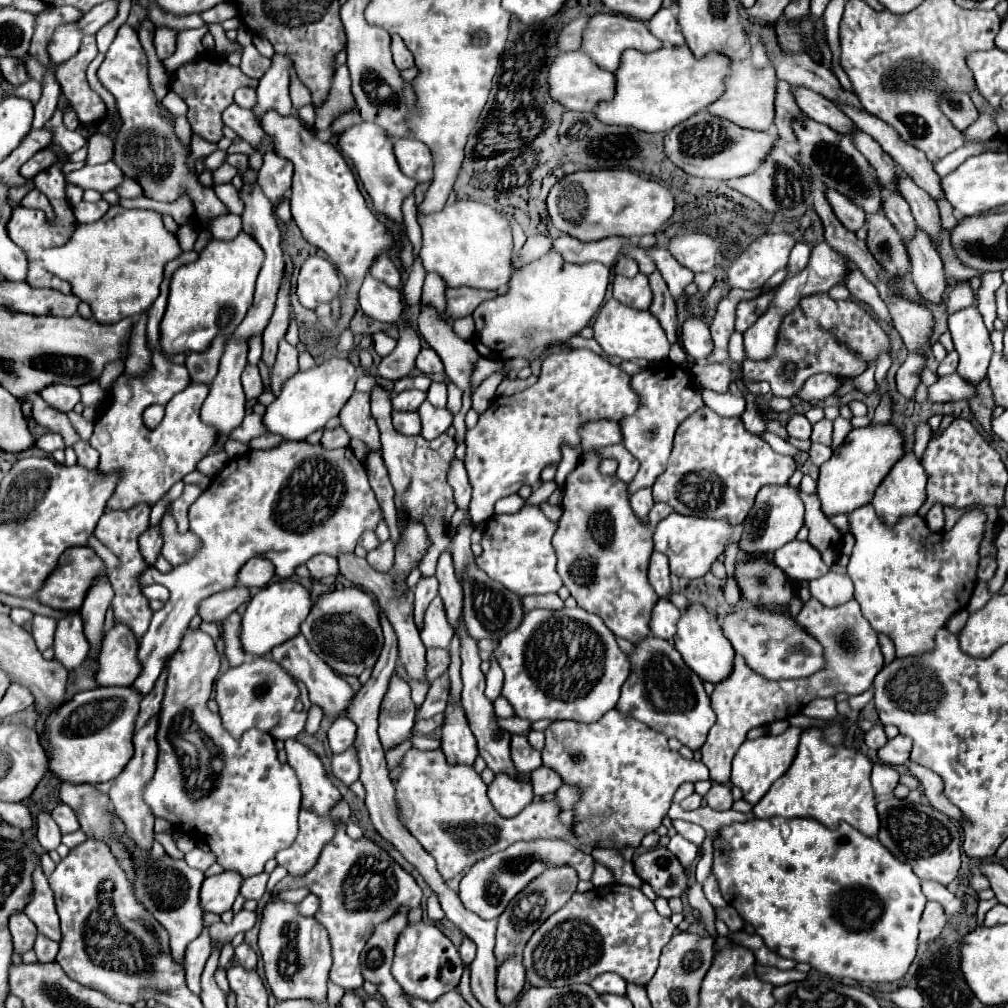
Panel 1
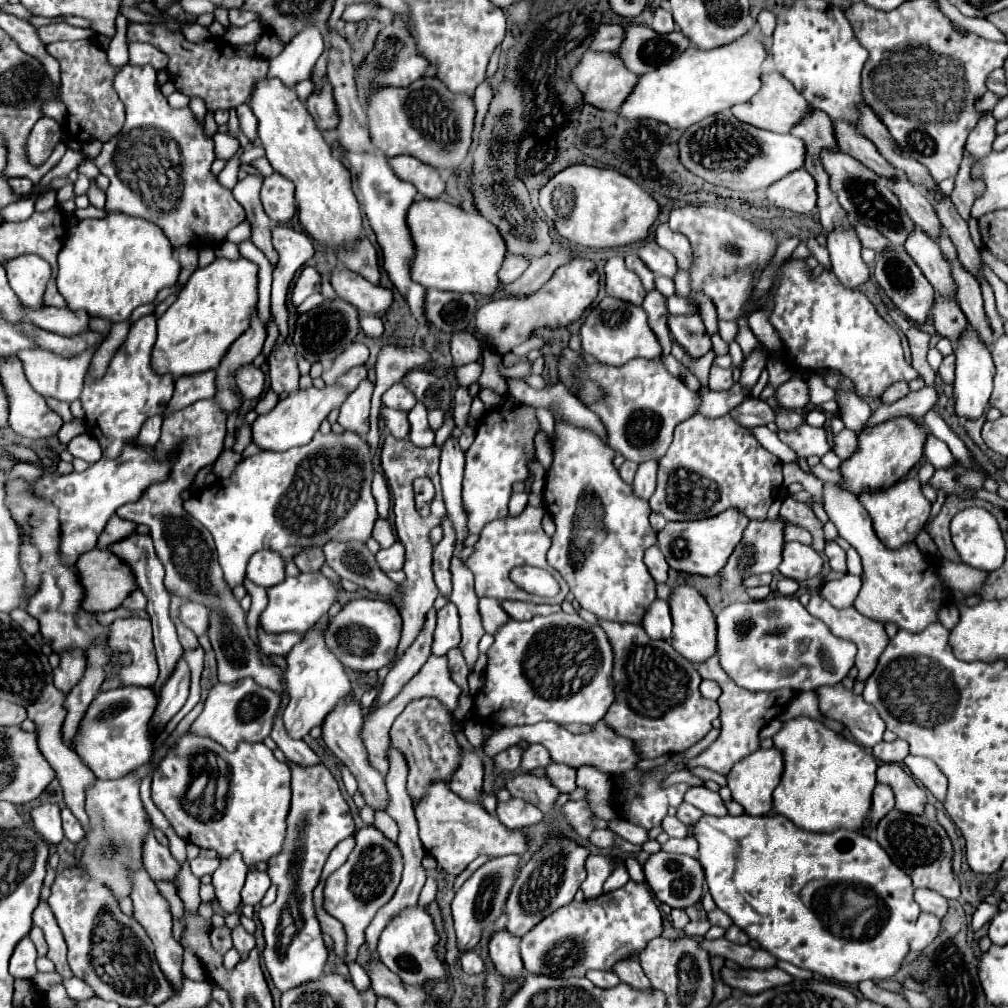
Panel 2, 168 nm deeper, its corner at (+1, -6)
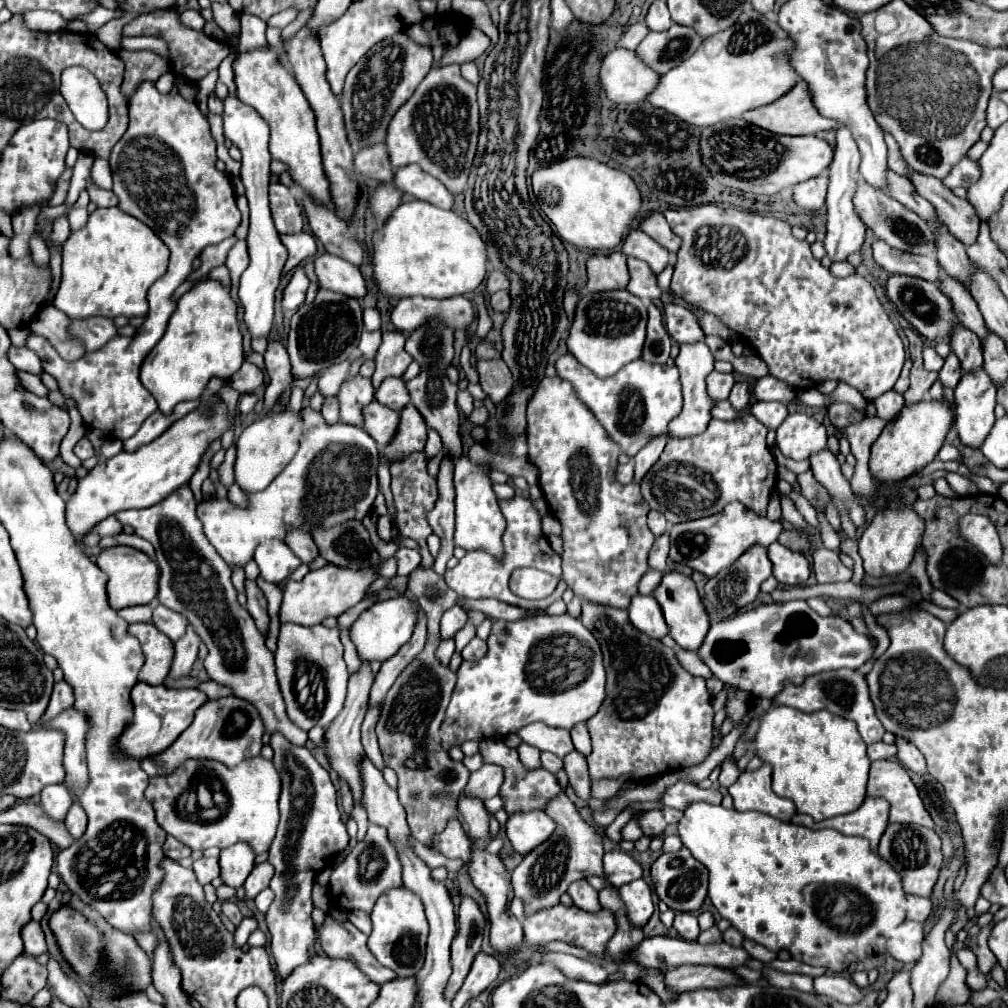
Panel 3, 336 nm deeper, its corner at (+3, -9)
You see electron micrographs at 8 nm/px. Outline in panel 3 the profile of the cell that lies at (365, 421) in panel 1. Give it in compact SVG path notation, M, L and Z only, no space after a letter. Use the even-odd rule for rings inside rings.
M356 375L356 377L346 377L340 391L338 391L338 401L340 401L340 421L350 423L350 425L362 425L362 407L368 405L374 399L374 387L372 381Z

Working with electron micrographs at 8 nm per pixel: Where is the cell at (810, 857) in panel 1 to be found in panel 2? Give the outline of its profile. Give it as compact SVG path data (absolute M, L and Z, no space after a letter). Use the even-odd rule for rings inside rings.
M742 814L742 816L724 816L724 818L702 816L694 824L694 838L700 844L698 862L702 864L702 868L706 872L706 882L708 882L708 888L710 888L710 894L712 894L716 906L720 910L724 910L732 918L732 922L750 936L750 940L756 940L760 944L760 948L768 950L778 960L786 960L786 962L790 962L790 964L794 964L798 968L812 970L814 974L820 974L820 976L824 976L828 980L836 980L838 984L850 984L852 986L852 984L860 984L864 980L880 982L880 980L892 978L898 972L898 968L900 968L902 960L906 958L906 954L910 952L910 936L912 936L914 924L916 924L916 920L920 916L920 908L918 908L918 904L914 900L912 880L910 880L910 876L906 876L906 872L902 872L890 860L890 856L880 848L880 844L876 840L872 840L872 838L860 834L860 832L844 830L844 828L842 830L836 830L836 832L830 832L830 834L824 834L824 832L808 832L808 830L796 828L788 818L778 816L778 814L766 814L766 816ZM814 880L820 882L820 890L816 890L816 894L812 896L812 902L810 902L812 906L808 906L808 904L802 902L800 892L802 892L802 888L808 882L814 882Z

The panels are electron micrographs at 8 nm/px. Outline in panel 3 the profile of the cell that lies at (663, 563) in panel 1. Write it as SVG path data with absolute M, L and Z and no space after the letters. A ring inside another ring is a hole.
M668 531L660 537L656 537L654 545L652 545L652 551L650 551L650 557L648 557L648 563L652 569L658 569L658 571L666 571L666 559L668 559L668 547L670 547L670 535Z

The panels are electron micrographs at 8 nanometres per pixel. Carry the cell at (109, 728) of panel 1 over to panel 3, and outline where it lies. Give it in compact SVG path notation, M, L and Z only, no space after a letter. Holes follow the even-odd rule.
M136 683L132 689L132 705L134 705L134 721L126 727L122 737L118 739L120 747L128 755L136 755L136 759L156 755L164 749L168 749L180 733L190 727L194 713L198 707L202 707L208 701L206 693L200 689L168 689L164 685L148 685L148 683Z

